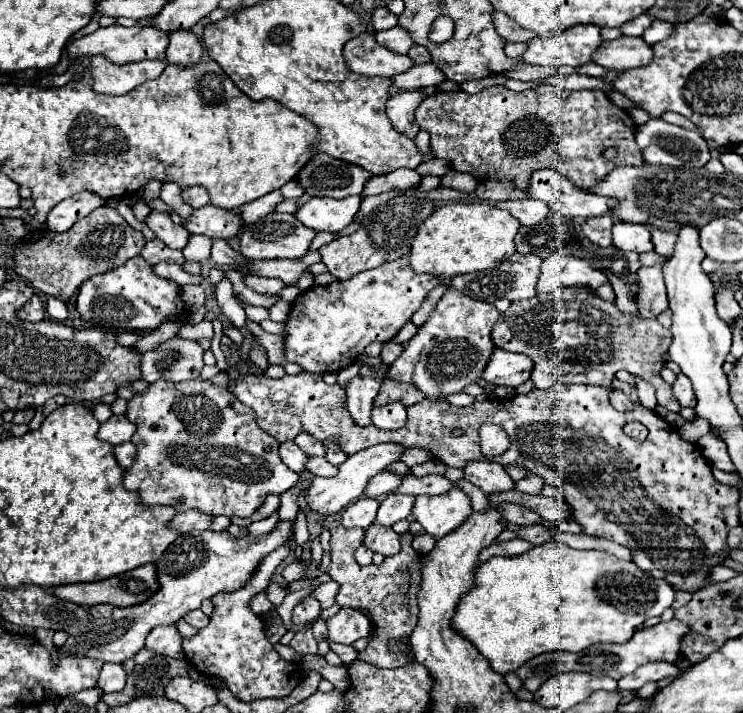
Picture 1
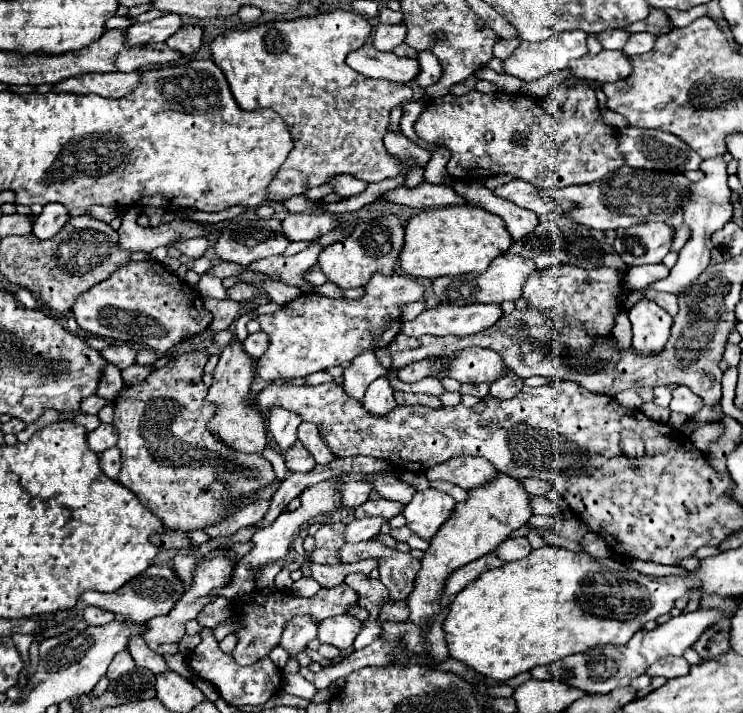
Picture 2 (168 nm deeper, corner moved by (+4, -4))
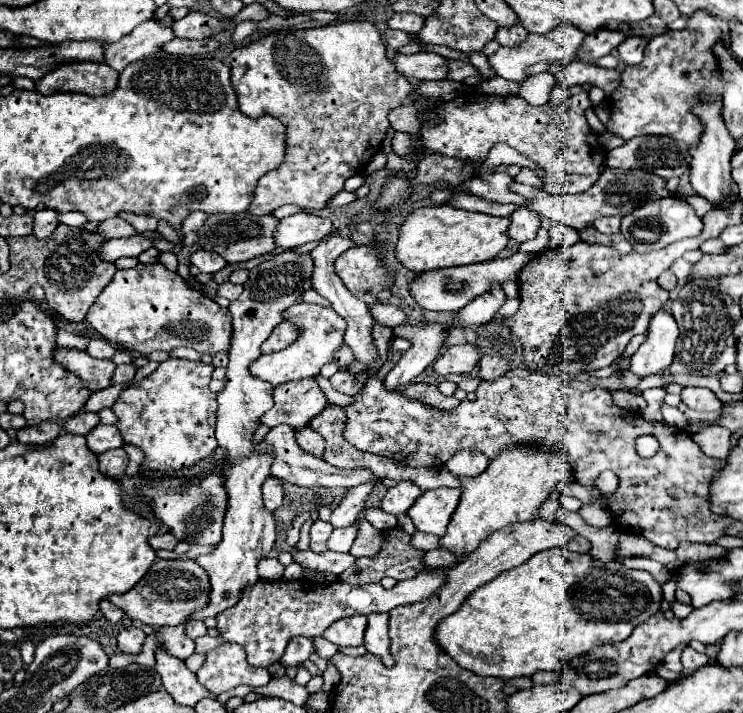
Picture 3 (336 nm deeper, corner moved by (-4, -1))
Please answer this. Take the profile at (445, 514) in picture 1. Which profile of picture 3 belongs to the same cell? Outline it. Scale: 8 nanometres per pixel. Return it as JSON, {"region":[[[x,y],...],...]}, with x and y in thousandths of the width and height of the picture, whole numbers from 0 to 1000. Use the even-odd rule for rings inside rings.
{"region":[[[611,684],[573,687],[549,715],[560,743],[598,752],[603,729],[619,704],[619,690]]]}

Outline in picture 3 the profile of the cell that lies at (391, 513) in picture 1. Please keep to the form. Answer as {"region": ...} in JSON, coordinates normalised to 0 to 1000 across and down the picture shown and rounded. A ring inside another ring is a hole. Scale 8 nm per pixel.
{"region":[[[482,732],[468,741],[452,741],[441,757],[441,769],[452,774],[468,774],[482,752]]]}

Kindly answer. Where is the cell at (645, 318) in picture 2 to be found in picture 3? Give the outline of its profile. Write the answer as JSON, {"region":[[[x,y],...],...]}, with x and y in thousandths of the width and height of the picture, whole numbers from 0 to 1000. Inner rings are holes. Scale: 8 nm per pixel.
{"region":[[[883,438],[883,443],[875,449],[869,477],[848,502],[848,519],[864,530],[869,525],[891,525],[907,502],[907,482],[913,468],[910,449],[902,443],[902,438]]]}

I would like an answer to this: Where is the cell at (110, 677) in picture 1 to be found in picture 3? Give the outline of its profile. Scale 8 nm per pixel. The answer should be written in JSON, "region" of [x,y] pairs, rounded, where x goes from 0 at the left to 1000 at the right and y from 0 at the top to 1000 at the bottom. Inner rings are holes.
{"region":[[[186,878],[164,881],[159,889],[159,912],[167,917],[188,917],[194,898],[197,898],[197,889],[191,886],[191,881]]]}

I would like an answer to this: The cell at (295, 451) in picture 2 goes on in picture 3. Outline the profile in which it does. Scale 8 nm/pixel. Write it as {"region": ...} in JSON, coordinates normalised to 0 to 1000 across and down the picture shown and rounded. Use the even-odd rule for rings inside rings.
{"region":[[[417,597],[398,606],[398,620],[409,634],[420,640],[433,640],[436,634],[436,614],[428,606],[423,606]]]}

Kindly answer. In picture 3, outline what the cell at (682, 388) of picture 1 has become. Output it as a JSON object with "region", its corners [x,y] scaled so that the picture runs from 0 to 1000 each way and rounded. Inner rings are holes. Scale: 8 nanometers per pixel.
{"region":[[[934,541],[918,544],[918,564],[926,572],[942,575],[942,578],[961,578],[961,575],[969,575],[972,569],[972,564],[961,555],[961,550],[956,550],[953,544],[934,544]]]}

